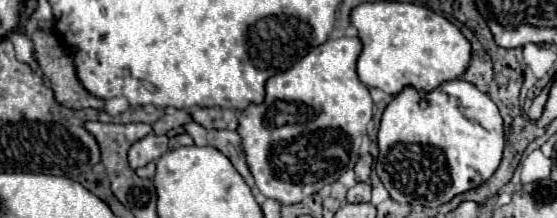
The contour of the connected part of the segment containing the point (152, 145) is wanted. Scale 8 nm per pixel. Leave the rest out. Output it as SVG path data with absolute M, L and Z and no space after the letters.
M146 135L144 139L136 141L130 149L128 149L128 165L132 169L144 167L150 161L156 161L158 157L162 157L168 151L168 137L166 135Z

